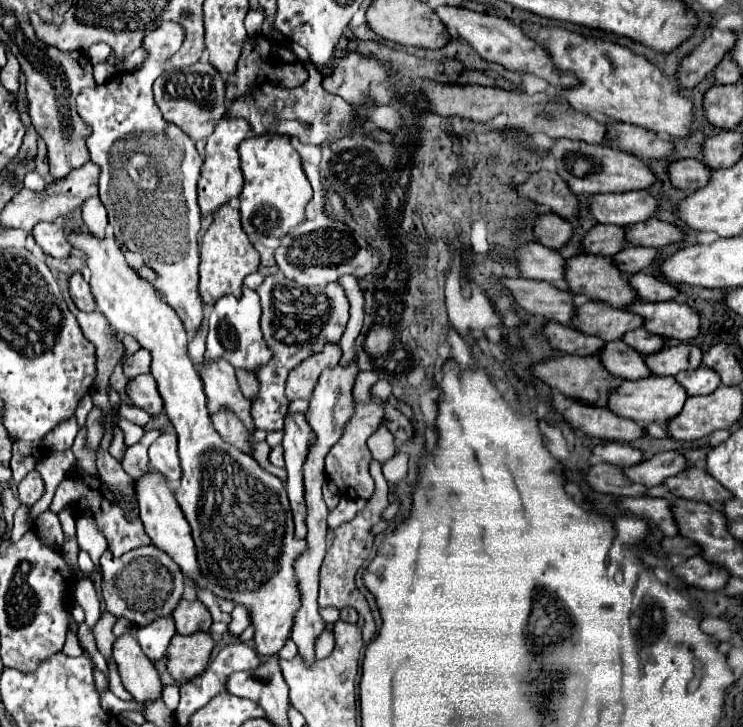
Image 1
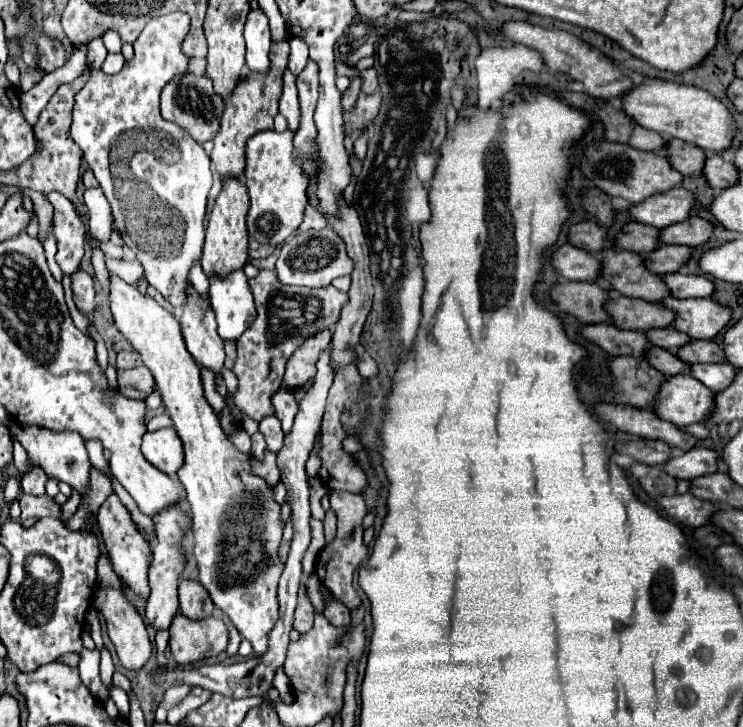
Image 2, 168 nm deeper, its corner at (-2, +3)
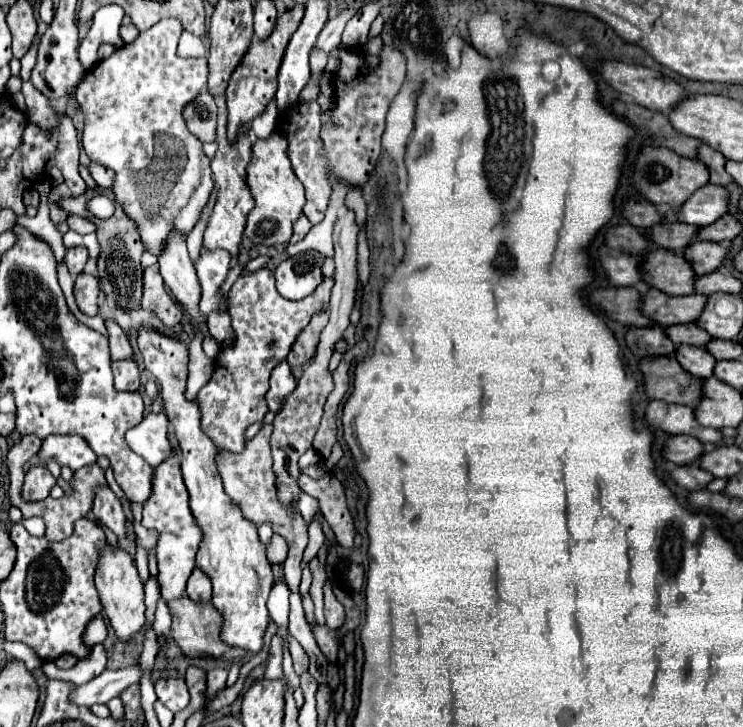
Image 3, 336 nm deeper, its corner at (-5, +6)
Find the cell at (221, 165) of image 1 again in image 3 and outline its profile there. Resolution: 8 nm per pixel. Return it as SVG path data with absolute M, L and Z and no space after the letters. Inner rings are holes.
M299 5L297 9L285 11L283 15L277 17L275 29L269 35L267 41L259 43L255 41L245 57L241 59L241 63L237 65L237 69L233 71L231 79L229 79L229 87L227 87L227 109L229 109L229 123L227 123L227 139L235 141L239 135L239 127L245 125L249 127L251 121L255 117L259 117L265 107L275 99L275 91L277 91L277 71L281 67L283 61L283 53L285 53L285 45L289 43L289 37L297 31L299 23L303 19L303 7Z

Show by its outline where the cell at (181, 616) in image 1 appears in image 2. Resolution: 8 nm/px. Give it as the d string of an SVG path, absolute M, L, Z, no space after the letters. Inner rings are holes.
M182 580L178 592L180 592L180 612L184 616L190 616L192 620L200 620L200 618L212 616L214 604L212 604L206 588L202 588L200 582Z

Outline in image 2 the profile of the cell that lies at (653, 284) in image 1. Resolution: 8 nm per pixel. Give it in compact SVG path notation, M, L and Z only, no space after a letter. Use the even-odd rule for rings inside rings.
M666 274L664 282L670 286L671 296L679 299L709 297L714 294L714 282L706 276Z

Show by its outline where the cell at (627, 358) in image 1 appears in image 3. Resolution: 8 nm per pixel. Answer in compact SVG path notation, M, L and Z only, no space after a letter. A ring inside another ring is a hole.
M677 345L675 349L675 359L679 365L691 373L693 377L705 379L713 375L713 365L715 359L711 353L705 351L705 347L691 347L691 345Z

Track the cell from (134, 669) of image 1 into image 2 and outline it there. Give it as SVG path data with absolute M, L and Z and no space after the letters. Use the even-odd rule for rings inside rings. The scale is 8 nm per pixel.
M100 586L94 596L94 610L98 614L102 614L106 620L108 636L110 636L112 644L116 646L116 654L118 654L122 666L130 668L130 670L138 670L140 666L144 666L148 662L148 658L152 656L152 644L148 640L148 632L146 632L146 624L144 624L142 616L138 614L136 606L126 598L126 592L122 588L102 588Z

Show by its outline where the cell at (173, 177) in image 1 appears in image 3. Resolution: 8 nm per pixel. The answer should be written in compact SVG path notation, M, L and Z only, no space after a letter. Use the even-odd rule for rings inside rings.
M173 17L161 19L151 29L139 33L133 43L123 45L123 49L117 49L109 59L99 61L99 65L87 71L83 81L77 85L75 95L85 117L81 139L83 149L91 161L115 171L115 183L111 187L115 199L121 203L127 217L137 225L145 251L155 257L163 255L165 245L175 231L179 231L181 237L189 235L191 229L185 227L185 223L193 223L193 227L197 225L215 185L209 167L211 159L203 153L201 141L197 141L197 137L187 131L181 115L185 103L193 101L193 97L205 89L207 59L179 57L177 43L181 33L181 21L175 21ZM185 215L193 215L193 221L185 221Z

